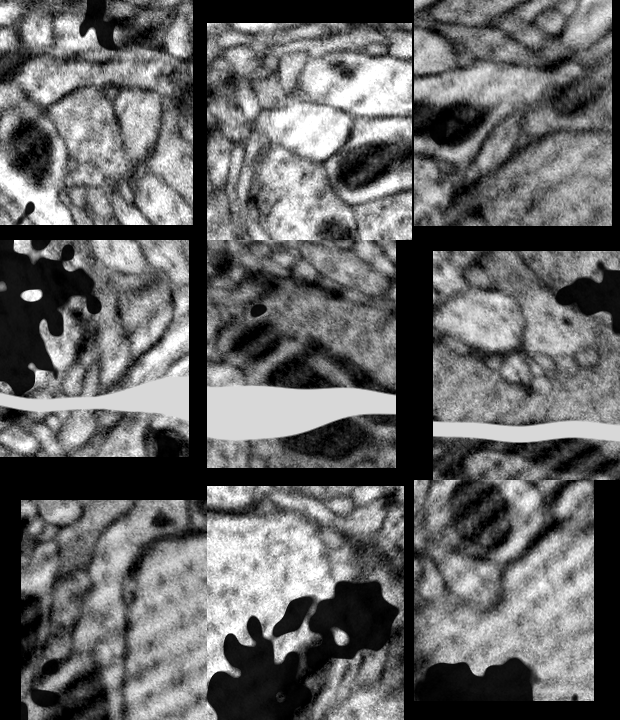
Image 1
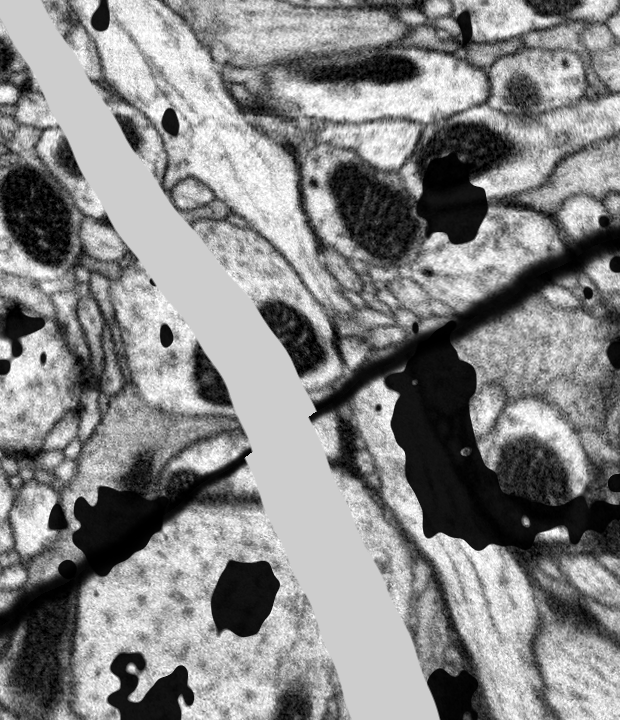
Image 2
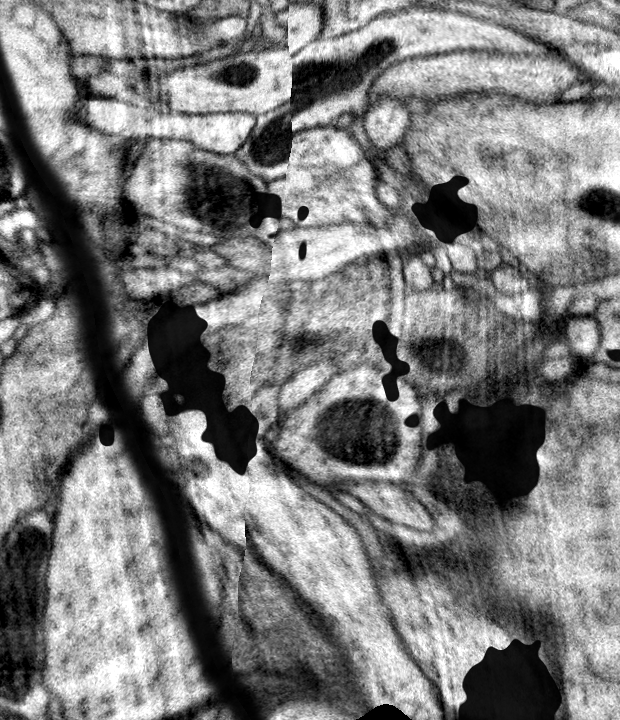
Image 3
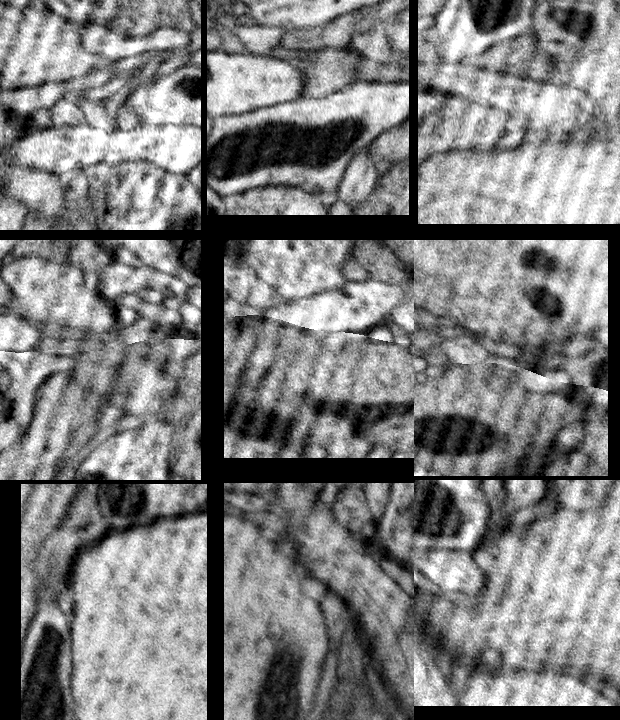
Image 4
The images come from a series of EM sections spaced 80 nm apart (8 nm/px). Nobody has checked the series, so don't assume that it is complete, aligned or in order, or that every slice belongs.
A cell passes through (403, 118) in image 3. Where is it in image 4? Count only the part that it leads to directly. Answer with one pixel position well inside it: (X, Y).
(359, 177)

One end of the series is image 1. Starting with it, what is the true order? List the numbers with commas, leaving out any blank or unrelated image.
1, 4, 3, 2

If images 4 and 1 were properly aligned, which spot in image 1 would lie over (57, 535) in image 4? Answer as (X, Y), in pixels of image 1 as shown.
(132, 522)

